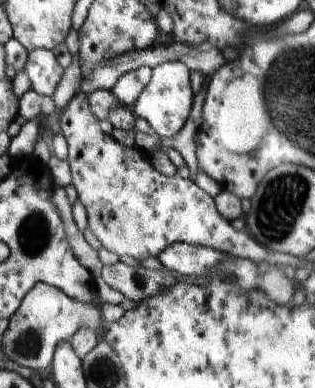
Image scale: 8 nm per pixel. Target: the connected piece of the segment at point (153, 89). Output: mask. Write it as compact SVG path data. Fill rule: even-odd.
M167 62L153 68L151 84L147 86L147 90L143 90L139 102L135 104L135 108L131 108L131 112L135 114L135 118L145 118L155 130L153 134L157 134L161 140L169 140L187 124L193 100L195 94L191 94L191 70L183 62Z

